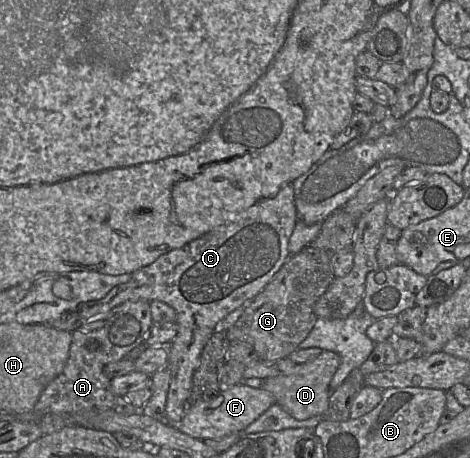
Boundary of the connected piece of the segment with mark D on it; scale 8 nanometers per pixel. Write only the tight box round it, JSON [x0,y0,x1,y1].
[261,351,340,420]

